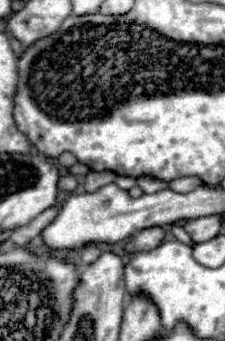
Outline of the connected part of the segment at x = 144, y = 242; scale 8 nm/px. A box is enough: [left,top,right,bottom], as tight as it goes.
[125,226,165,254]

